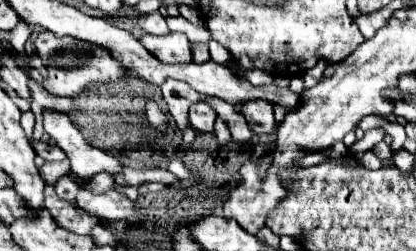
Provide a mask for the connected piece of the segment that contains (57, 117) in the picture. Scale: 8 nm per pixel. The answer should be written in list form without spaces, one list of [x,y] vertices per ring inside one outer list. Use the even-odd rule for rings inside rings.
[[[45,109],[43,125],[45,125],[45,131],[57,141],[57,145],[67,153],[67,159],[71,161],[71,171],[81,181],[87,181],[93,175],[103,171],[109,175],[119,175],[125,169],[119,157],[89,145],[67,115]]]

